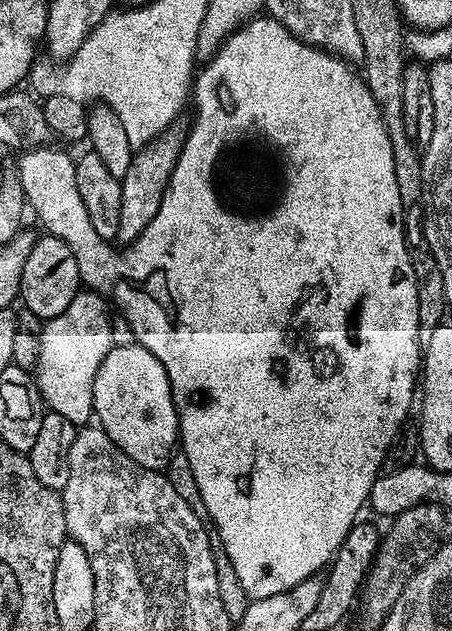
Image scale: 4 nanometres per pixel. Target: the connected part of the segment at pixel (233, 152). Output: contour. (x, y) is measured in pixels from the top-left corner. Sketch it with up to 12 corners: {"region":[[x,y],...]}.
{"region":[[269,17],[119,249],[247,600],[333,560],[424,347],[366,80]]}

